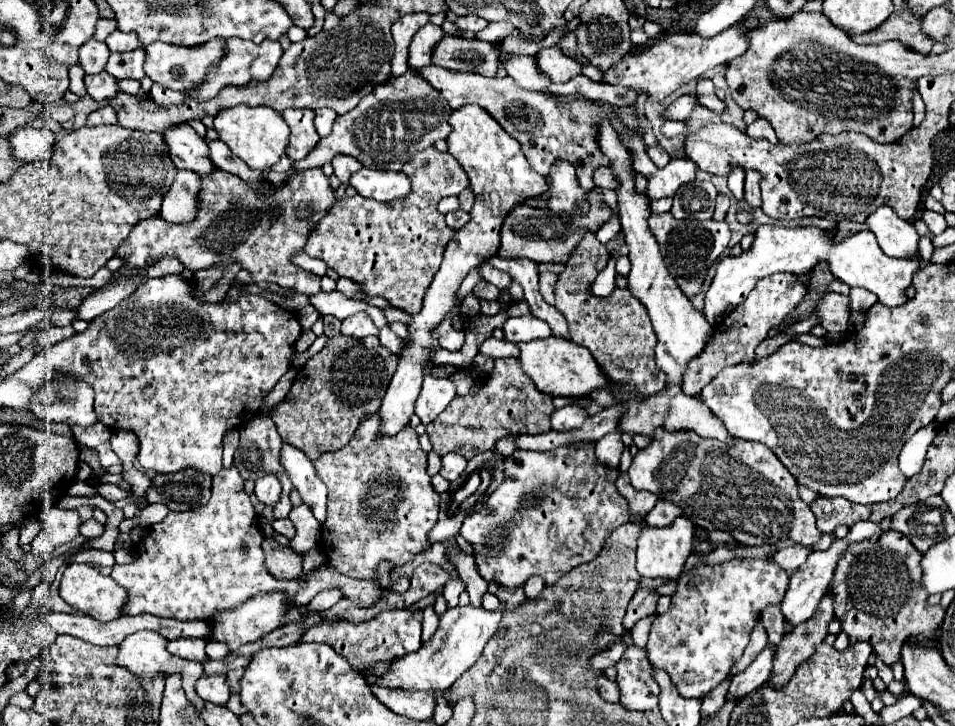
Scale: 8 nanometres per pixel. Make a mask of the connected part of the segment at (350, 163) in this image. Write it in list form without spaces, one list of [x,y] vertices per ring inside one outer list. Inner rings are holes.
[[[338,155],[338,157],[334,157],[332,167],[334,167],[334,175],[340,179],[340,183],[342,183],[342,185],[348,185],[350,175],[352,175],[352,173],[356,173],[358,169],[362,169],[362,163],[360,163],[358,159]]]

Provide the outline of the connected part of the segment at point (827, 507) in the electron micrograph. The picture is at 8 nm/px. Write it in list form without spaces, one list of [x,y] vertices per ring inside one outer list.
[[[816,497],[810,503],[814,515],[816,515],[816,525],[820,527],[822,533],[832,533],[838,525],[848,525],[852,527],[858,521],[874,521],[878,523],[882,517],[886,517],[886,505],[882,507],[882,503],[876,505],[868,505],[864,509],[864,505],[852,503],[844,497]]]

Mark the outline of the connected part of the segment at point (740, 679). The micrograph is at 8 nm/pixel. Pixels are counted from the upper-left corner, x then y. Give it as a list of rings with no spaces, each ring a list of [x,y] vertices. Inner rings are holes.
[[[766,647],[754,663],[750,663],[750,667],[742,673],[738,673],[732,683],[730,683],[730,689],[728,689],[728,695],[726,699],[734,699],[734,701],[740,701],[742,695],[750,695],[754,689],[758,689],[760,685],[764,685],[764,681],[768,679],[770,675],[770,669],[772,669],[772,659],[774,659],[774,651],[776,647]]]

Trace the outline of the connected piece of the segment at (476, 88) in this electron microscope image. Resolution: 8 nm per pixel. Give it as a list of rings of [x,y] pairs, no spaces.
[[[432,65],[422,67],[418,71],[430,81],[430,85],[436,91],[444,95],[444,99],[450,103],[452,109],[460,109],[462,105],[468,105],[468,103],[476,103],[482,109],[486,109],[522,145],[522,153],[526,155],[532,169],[538,171],[540,175],[548,177],[550,165],[556,161],[570,161],[578,171],[578,183],[580,187],[584,187],[584,191],[594,189],[592,171],[596,171],[596,167],[608,167],[608,157],[602,155],[600,145],[596,143],[596,123],[592,123],[592,115],[596,113],[604,115],[604,119],[608,119],[608,123],[618,133],[616,121],[608,117],[608,113],[612,111],[618,115],[624,127],[644,137],[644,131],[638,125],[638,113],[634,107],[606,109],[602,103],[582,99],[580,103],[568,103],[568,107],[562,109],[560,103],[556,103],[556,97],[536,93],[536,91],[524,91],[510,77],[488,79],[482,75],[474,75],[474,73],[452,73],[442,67],[432,67]]]

